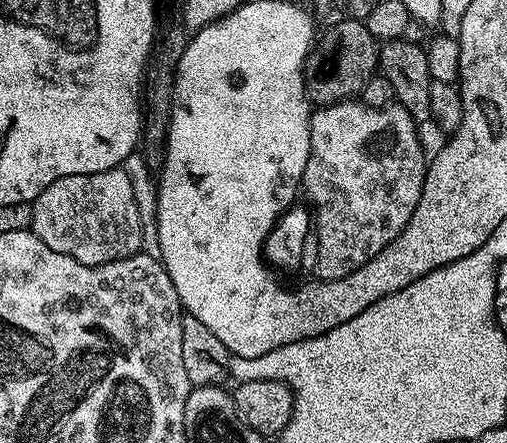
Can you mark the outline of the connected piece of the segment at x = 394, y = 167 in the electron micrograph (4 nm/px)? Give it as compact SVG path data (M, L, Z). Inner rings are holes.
M339 100L330 106L315 109L310 116L310 155L308 164L304 168L301 189L310 197L309 205L312 207L312 226L319 238L319 262L316 271L317 277L322 280L337 280L356 272L376 252L380 252L408 224L412 212L416 212L416 204L422 195L424 180L426 179L426 168L428 165L428 154L422 151L422 142L418 139L419 123L414 121L413 116L402 106L397 104L383 104L378 107L370 107L361 100Z

